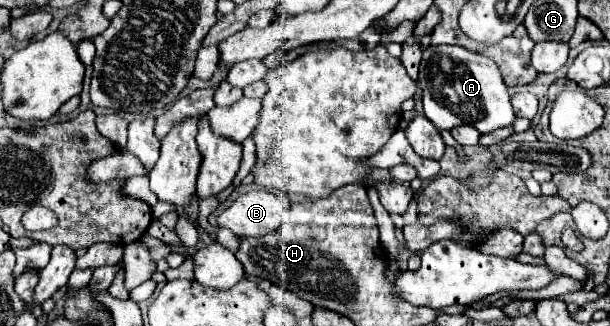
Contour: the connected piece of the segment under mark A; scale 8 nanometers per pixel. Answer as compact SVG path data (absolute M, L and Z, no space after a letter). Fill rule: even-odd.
M438 44L428 46L422 52L420 62L420 88L424 100L426 118L444 130L452 130L462 124L474 126L478 132L486 134L496 128L512 126L516 116L510 104L508 88L500 78L500 70L490 58L472 54L460 46Z

